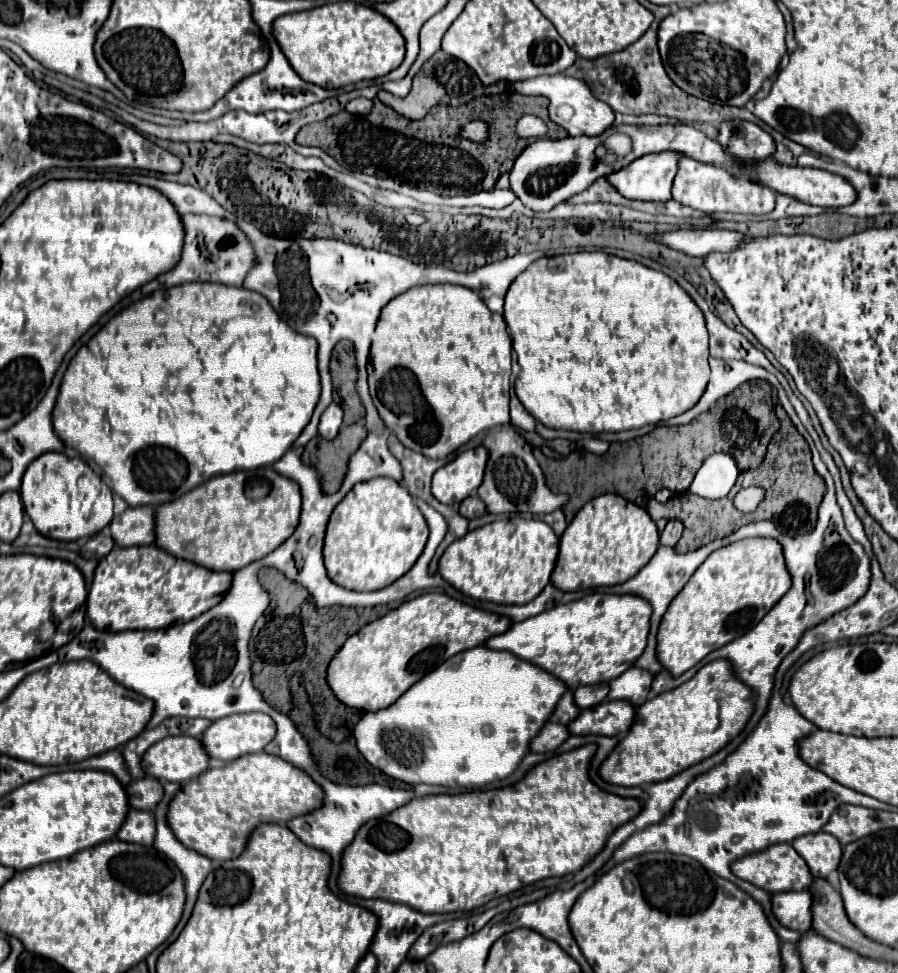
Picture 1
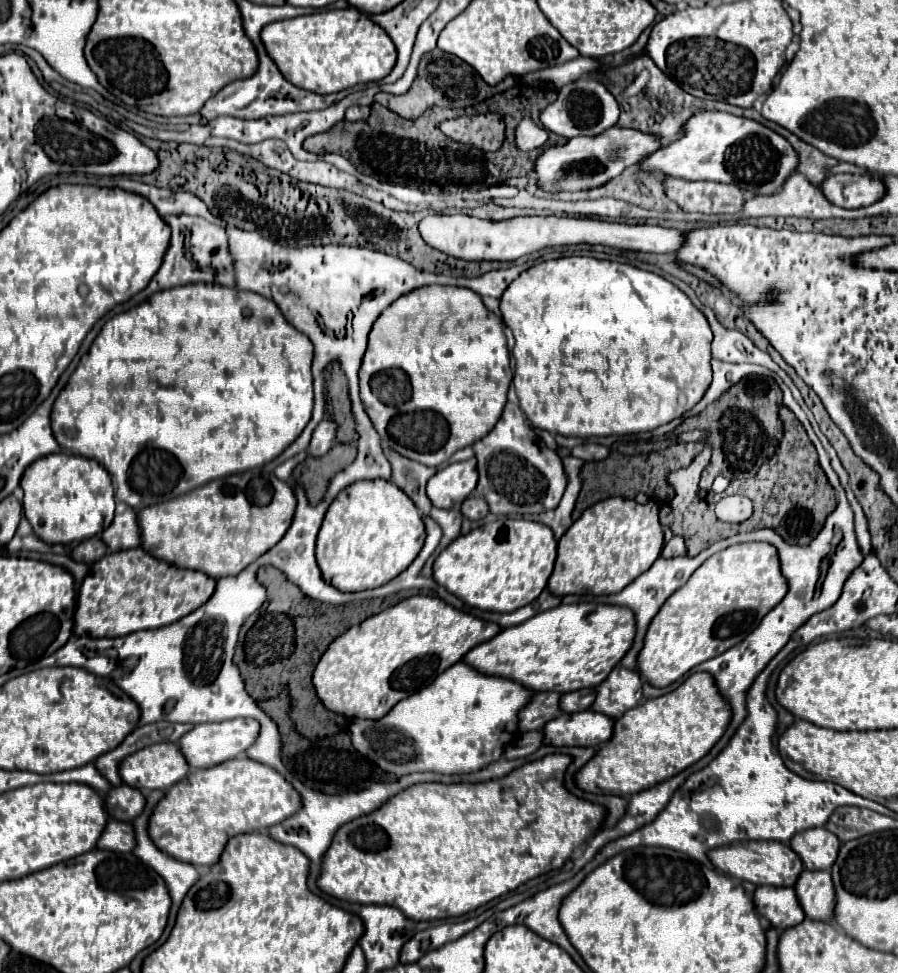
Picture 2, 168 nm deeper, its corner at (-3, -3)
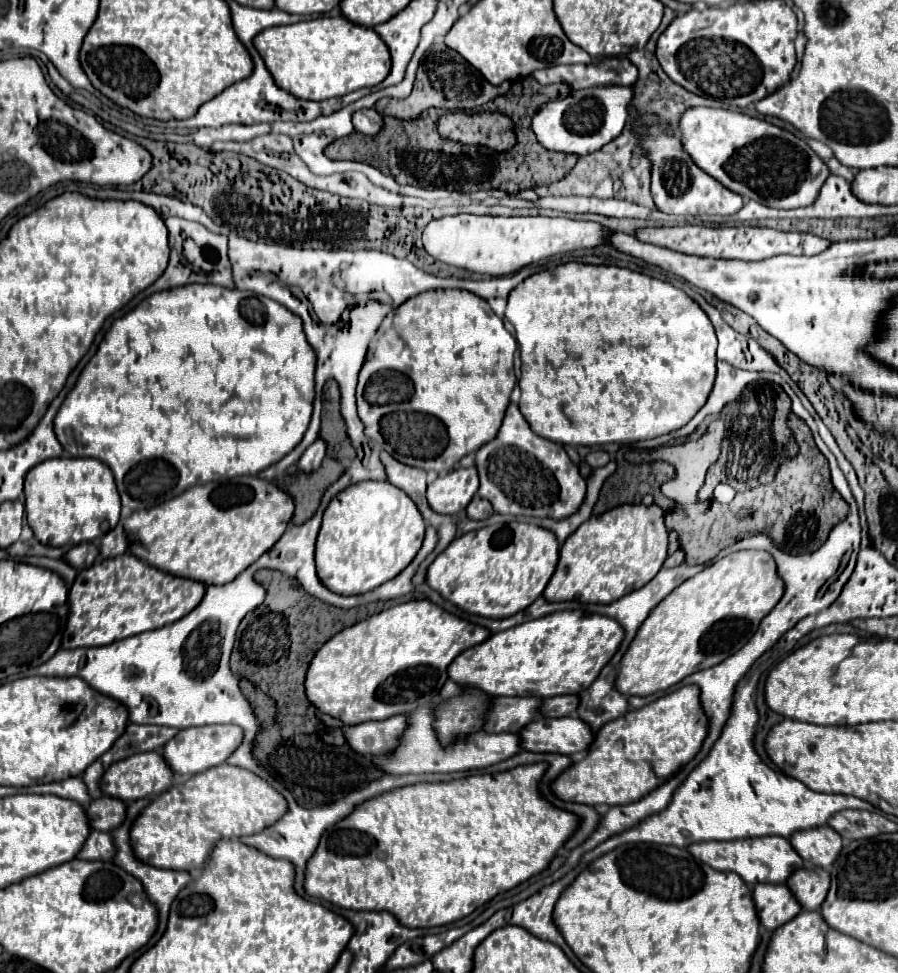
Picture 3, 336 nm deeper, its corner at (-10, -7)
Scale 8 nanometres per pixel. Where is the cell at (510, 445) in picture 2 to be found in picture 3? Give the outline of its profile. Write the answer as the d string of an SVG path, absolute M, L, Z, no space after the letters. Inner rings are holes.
M519 389L511 395L511 403L497 437L475 453L475 467L481 483L479 495L501 515L567 519L581 507L587 483L579 475L579 467L565 453L563 445L543 439L531 431L517 403Z

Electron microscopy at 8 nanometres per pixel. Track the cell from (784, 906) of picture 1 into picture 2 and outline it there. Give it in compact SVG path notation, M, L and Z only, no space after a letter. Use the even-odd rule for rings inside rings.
M758 887L754 903L760 915L764 915L776 929L796 927L796 923L806 919L792 887Z

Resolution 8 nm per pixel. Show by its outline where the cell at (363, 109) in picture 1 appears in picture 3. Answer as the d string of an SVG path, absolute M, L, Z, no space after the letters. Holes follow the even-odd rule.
M361 109L353 115L353 125L357 133L377 135L383 127L383 117L375 109Z

